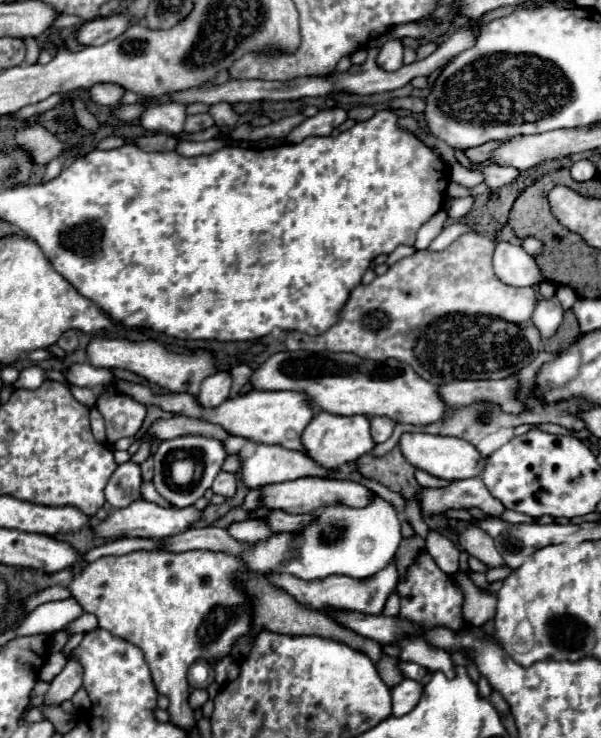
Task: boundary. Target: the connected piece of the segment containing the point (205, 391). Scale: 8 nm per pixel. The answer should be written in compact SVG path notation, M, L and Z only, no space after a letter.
M217 372L203 380L201 392L199 392L199 404L204 407L219 406L229 397L231 392L231 374L229 372Z

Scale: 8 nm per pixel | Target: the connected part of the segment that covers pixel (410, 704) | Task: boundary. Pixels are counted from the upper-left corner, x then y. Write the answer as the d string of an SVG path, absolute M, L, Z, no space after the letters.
M405 678L397 688L393 688L393 716L405 716L407 712L411 712L419 702L421 692L423 686L411 678Z

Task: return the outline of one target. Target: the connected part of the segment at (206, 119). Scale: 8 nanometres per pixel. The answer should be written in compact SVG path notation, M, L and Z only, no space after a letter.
M195 114L195 116L187 116L185 120L185 132L199 132L205 128L211 128L215 122L211 118L211 114Z

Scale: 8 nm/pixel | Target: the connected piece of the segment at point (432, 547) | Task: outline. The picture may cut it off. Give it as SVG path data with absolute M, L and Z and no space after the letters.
M435 530L429 532L429 536L425 538L425 542L427 542L425 550L435 558L437 566L439 566L443 572L455 576L455 574L459 572L459 550L457 550L457 546L455 546L451 540L443 538L443 536L441 536L439 532L435 532Z

